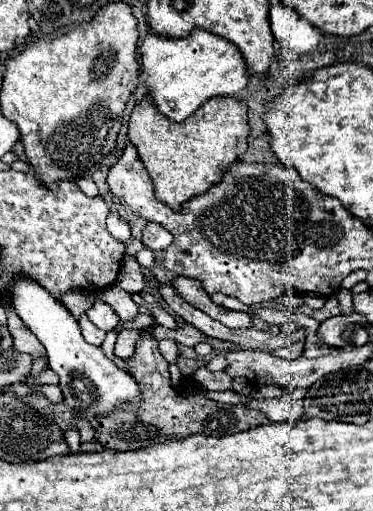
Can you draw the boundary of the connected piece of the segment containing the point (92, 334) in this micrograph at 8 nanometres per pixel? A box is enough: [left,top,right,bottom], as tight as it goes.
[79,314,106,346]

